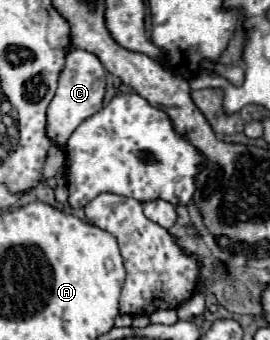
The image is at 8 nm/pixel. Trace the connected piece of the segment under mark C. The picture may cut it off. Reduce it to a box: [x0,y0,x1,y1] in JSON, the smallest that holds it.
[47,50,105,146]

